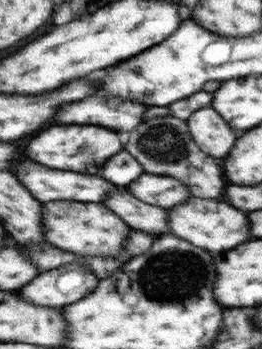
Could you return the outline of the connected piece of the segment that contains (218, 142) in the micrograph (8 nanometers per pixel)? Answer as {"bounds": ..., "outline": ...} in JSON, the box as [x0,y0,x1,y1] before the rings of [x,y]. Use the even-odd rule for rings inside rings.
{"bounds":[186,106,236,158],"outline":[[[204,106],[190,113],[186,125],[200,152],[204,151],[205,155],[212,158],[224,157],[228,153],[228,147],[233,146],[236,133],[210,107]]]}

